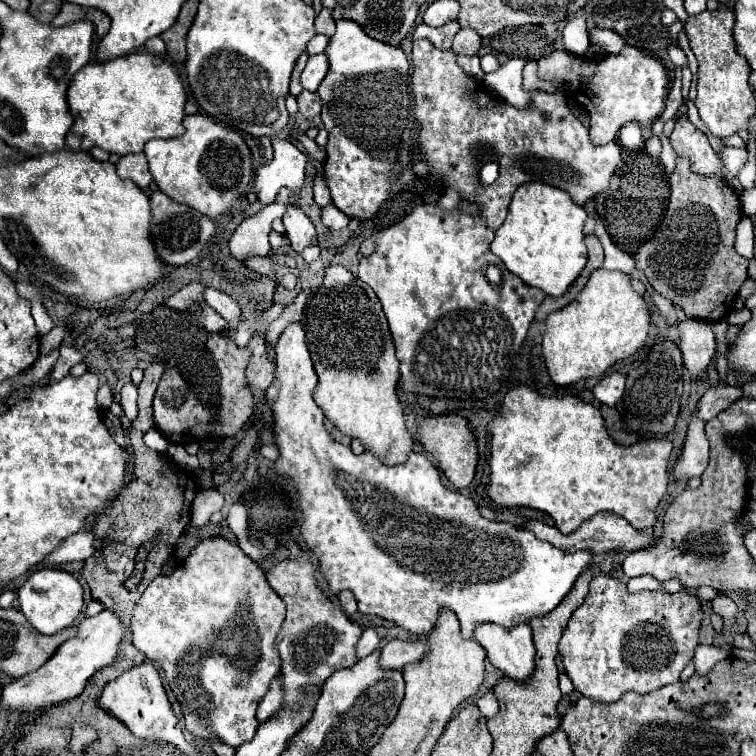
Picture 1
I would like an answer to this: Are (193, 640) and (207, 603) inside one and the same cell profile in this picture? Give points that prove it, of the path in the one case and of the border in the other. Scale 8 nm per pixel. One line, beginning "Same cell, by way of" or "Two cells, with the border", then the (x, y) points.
Same cell, by way of (205, 622)

